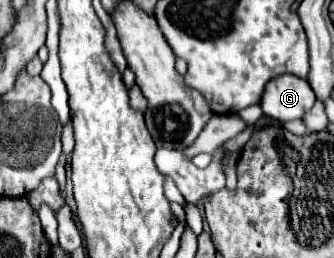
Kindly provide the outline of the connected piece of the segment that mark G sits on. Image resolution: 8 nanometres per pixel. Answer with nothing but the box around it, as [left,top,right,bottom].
[261,75,315,121]

